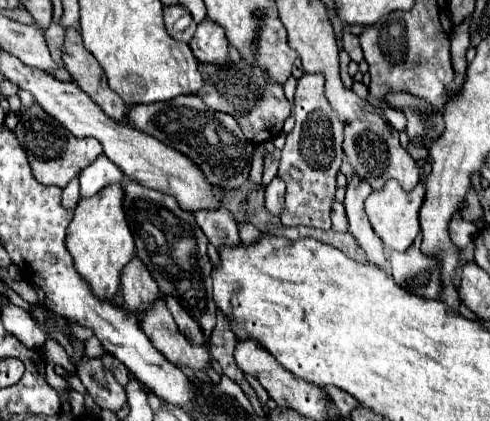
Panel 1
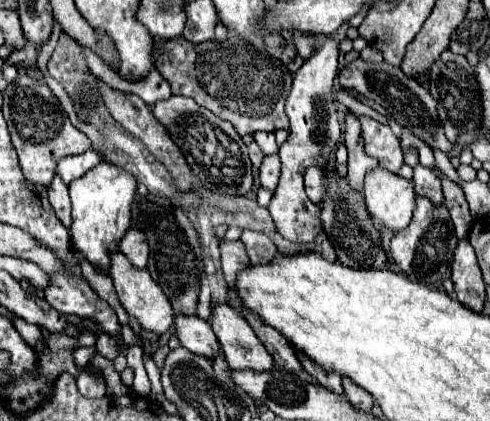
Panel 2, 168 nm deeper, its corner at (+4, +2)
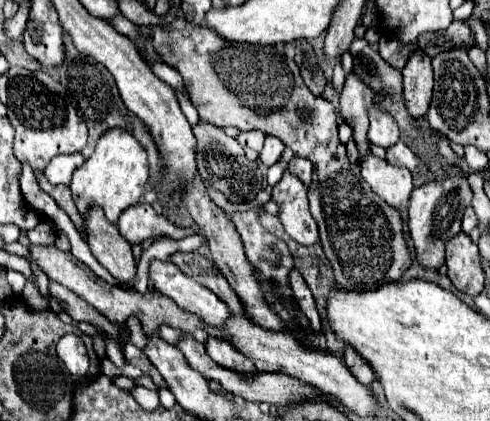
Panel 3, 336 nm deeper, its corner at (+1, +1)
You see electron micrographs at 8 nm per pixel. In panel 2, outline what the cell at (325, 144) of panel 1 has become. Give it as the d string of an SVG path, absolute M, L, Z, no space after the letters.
M326 41L294 75L292 75L292 91L286 99L286 115L290 119L290 135L280 147L282 175L278 189L272 195L268 211L276 223L276 229L282 237L308 243L322 231L320 207L314 205L304 191L304 173L310 165L324 167L336 153L336 145L340 141L340 123L334 105L332 81L338 73L338 45L336 41Z

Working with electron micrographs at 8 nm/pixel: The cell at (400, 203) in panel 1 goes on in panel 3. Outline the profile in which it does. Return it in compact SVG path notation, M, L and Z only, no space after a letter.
M373 152L365 154L359 166L365 182L369 182L373 192L385 198L385 202L397 208L409 202L413 182L411 182L411 172L407 168L393 166L385 158L377 158Z

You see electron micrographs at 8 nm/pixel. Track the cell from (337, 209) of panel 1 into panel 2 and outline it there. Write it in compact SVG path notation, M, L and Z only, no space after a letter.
M310 167L306 171L304 183L306 183L306 195L310 197L310 201L322 203L324 195L326 195L326 185L324 185L324 173L322 173L322 169L320 167Z

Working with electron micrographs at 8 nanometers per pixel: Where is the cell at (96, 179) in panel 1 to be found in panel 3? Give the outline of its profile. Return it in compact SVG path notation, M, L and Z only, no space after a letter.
M57 154L51 158L51 162L45 168L47 180L57 186L57 184L69 184L73 170L77 170L85 158L81 154Z

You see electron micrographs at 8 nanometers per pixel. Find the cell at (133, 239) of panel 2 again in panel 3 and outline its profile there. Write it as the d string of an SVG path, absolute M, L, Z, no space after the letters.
M135 204L121 212L117 220L117 228L121 236L131 242L143 242L153 236L189 236L193 230L175 226L167 216L159 214L151 204Z

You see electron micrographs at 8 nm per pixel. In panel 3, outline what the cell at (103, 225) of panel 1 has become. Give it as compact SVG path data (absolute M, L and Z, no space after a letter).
M111 128L99 138L93 156L87 158L85 164L73 174L71 192L79 212L85 212L87 206L95 202L103 208L107 220L115 224L125 208L141 202L147 180L149 180L149 162L145 148L125 128Z

